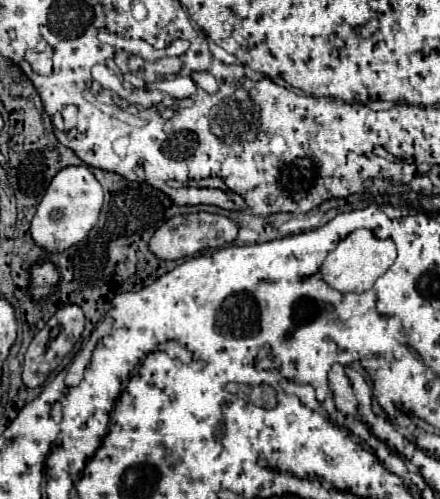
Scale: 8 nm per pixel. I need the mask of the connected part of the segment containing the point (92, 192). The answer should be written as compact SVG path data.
M88 165L66 167L58 171L52 183L48 185L46 195L42 197L36 209L36 215L30 223L30 233L34 243L46 249L48 253L62 253L78 245L90 233L90 229L98 223L102 203L104 203L102 185L98 183L98 179L94 177Z

